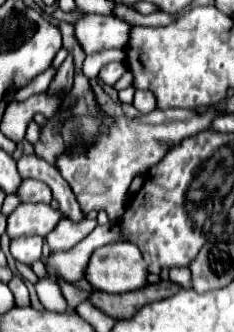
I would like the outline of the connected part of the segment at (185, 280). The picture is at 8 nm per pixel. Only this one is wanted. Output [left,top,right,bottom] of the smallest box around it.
[169,268,191,290]

